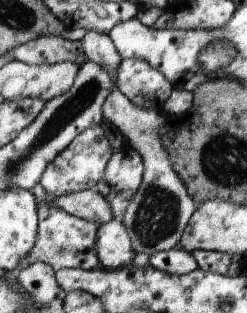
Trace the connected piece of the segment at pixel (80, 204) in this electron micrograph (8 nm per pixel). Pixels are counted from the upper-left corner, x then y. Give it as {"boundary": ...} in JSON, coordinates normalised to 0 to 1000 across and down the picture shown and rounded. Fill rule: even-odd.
{"boundary":[[[166,581],[117,604],[154,642],[235,658],[296,690],[393,716],[425,716],[462,700],[449,649],[409,617],[381,607],[332,607],[255,626],[211,626],[174,601]]]}

